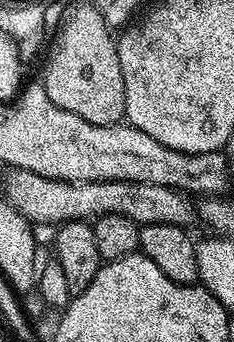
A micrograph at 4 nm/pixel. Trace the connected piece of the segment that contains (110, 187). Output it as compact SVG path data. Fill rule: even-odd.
M22 169L22 205L17 207L16 209L20 210L20 212L24 209L26 209L26 212L23 213L23 215L26 215L27 213L30 213L30 218L28 221L34 223L34 221L38 217L42 217L42 225L59 225L62 224L65 221L76 221L76 220L93 220L102 217L104 214L124 214L126 217L132 219L134 222L138 223L139 226L143 225L151 225L152 223L170 223L172 225L180 225L183 227L190 226L189 224L192 222L195 222L196 219L196 209L193 205L193 202L191 201L184 193L180 192L177 189L168 188L166 185L160 185L160 184L144 184L140 183L139 181L86 181L86 182L67 182L67 181L60 181L60 180L50 180L46 176L40 176L36 175L35 172L32 171L24 171Z

